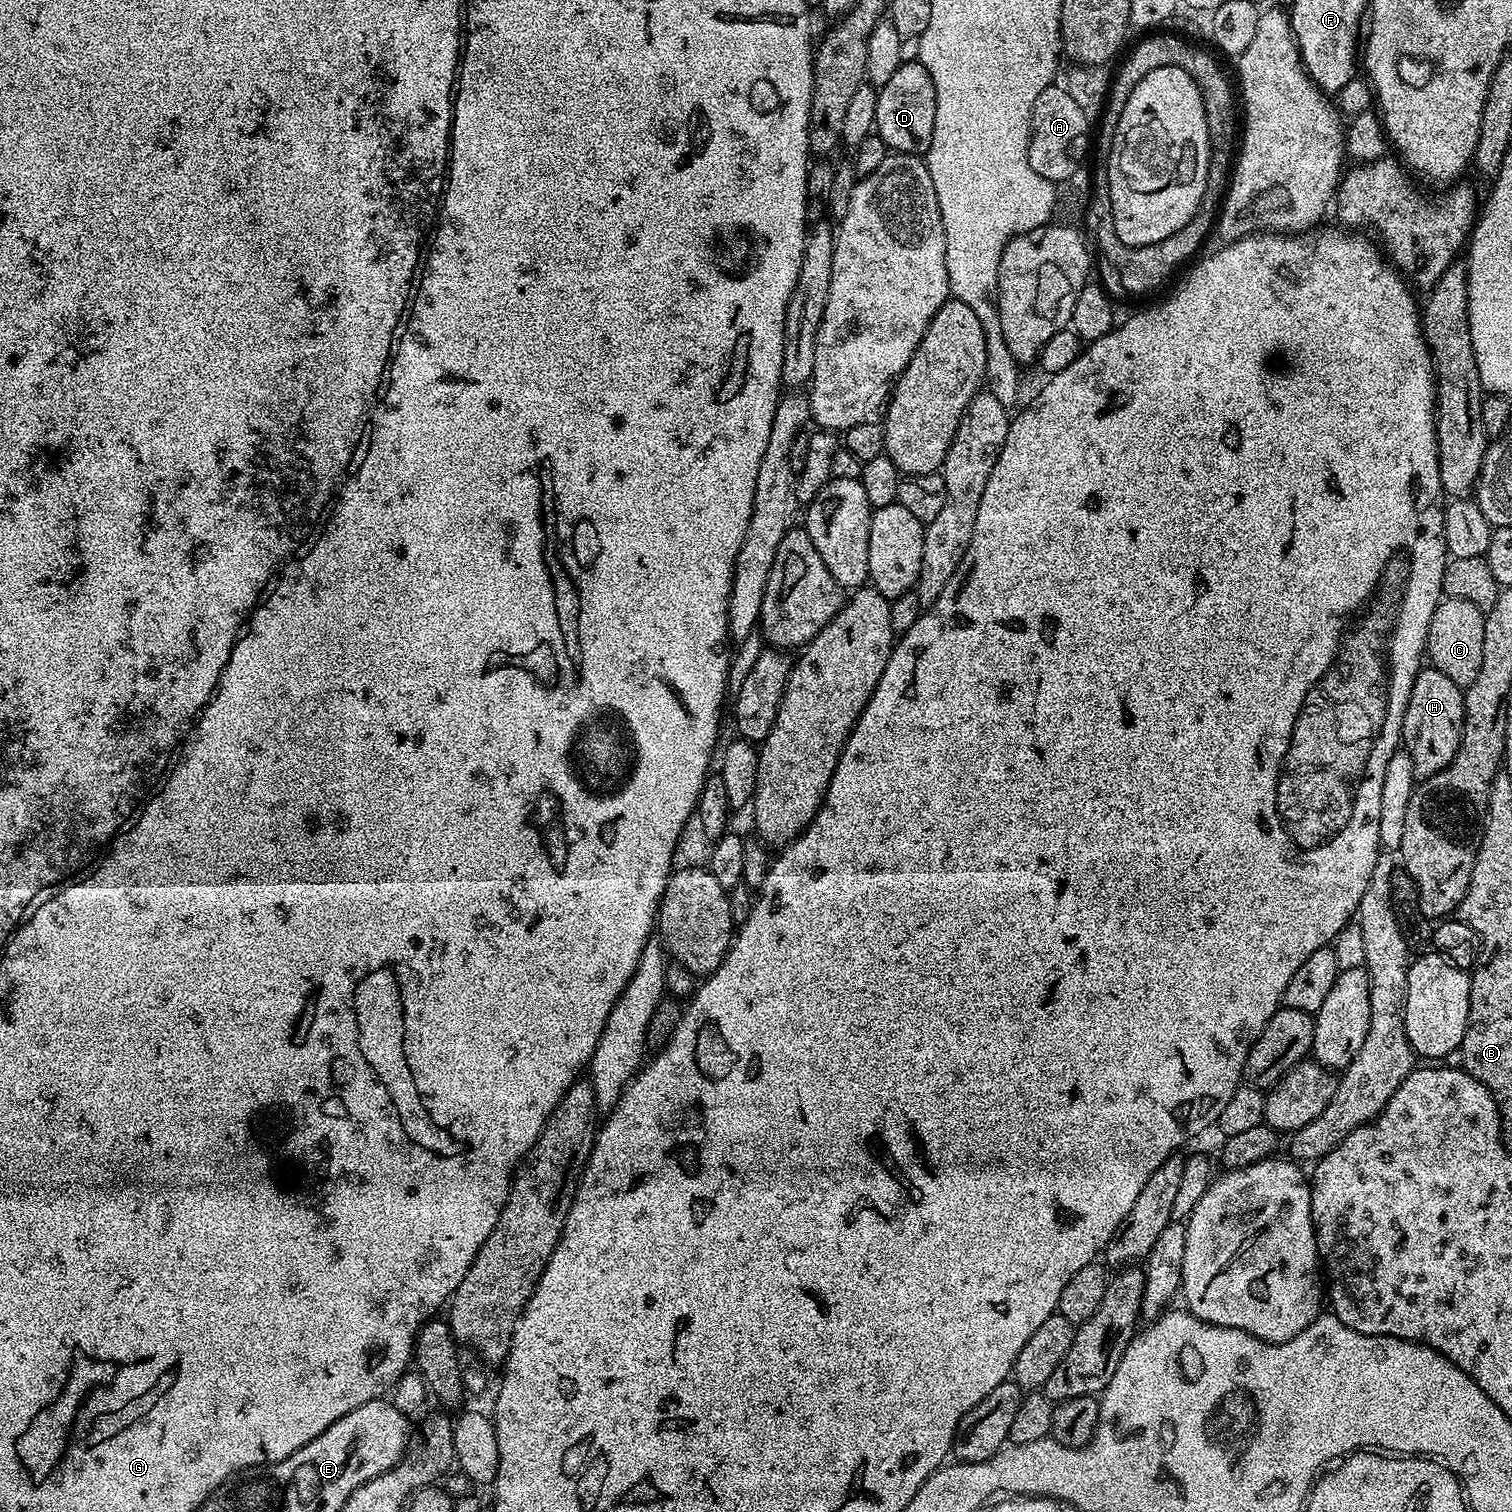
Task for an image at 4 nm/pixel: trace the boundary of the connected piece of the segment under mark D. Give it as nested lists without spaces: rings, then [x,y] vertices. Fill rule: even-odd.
[[[901,62],[898,70],[894,70],[890,82],[879,85],[874,132],[892,152],[919,156],[927,153],[934,134],[936,91],[926,66],[919,62],[908,63]]]

